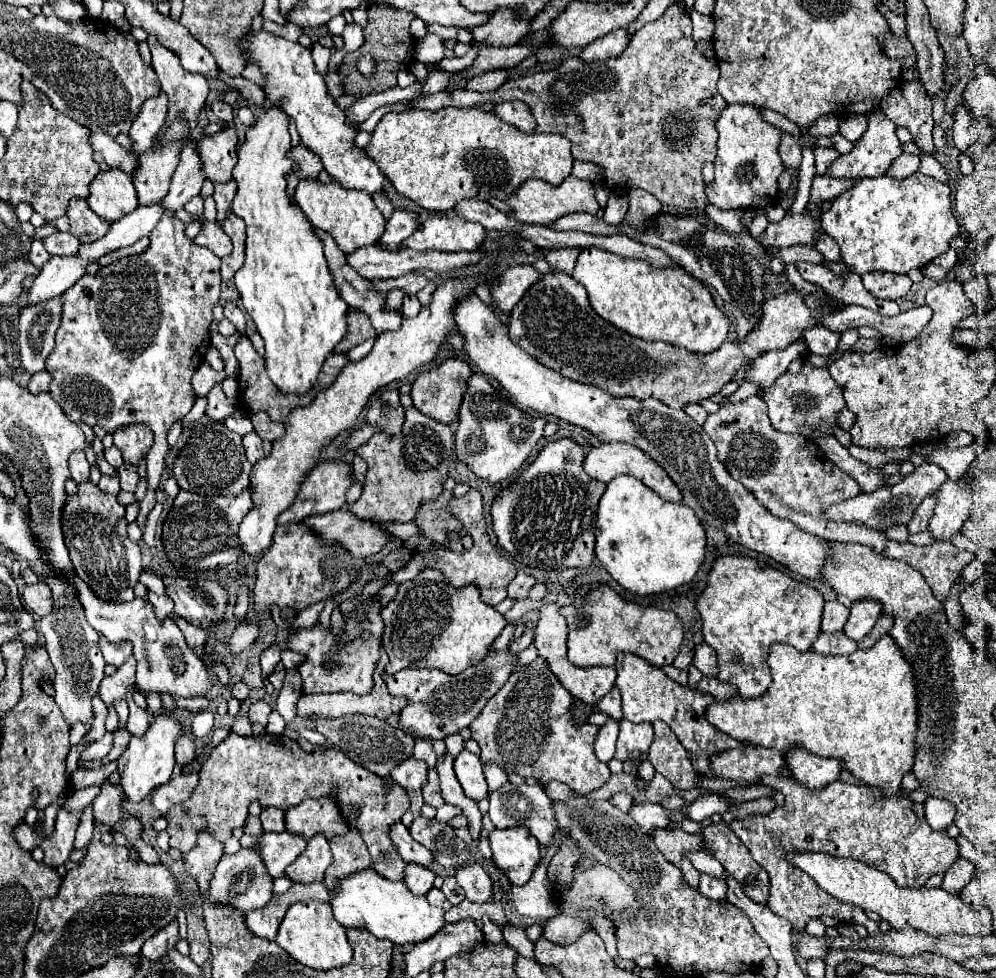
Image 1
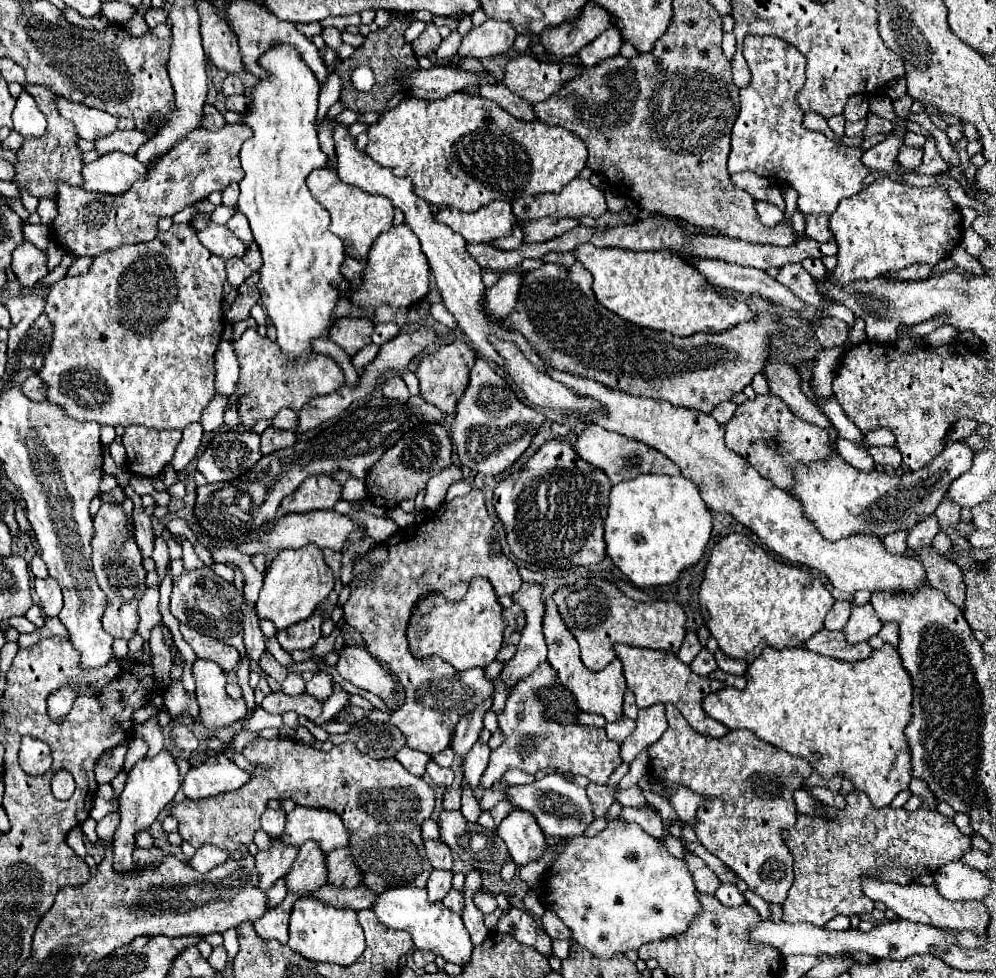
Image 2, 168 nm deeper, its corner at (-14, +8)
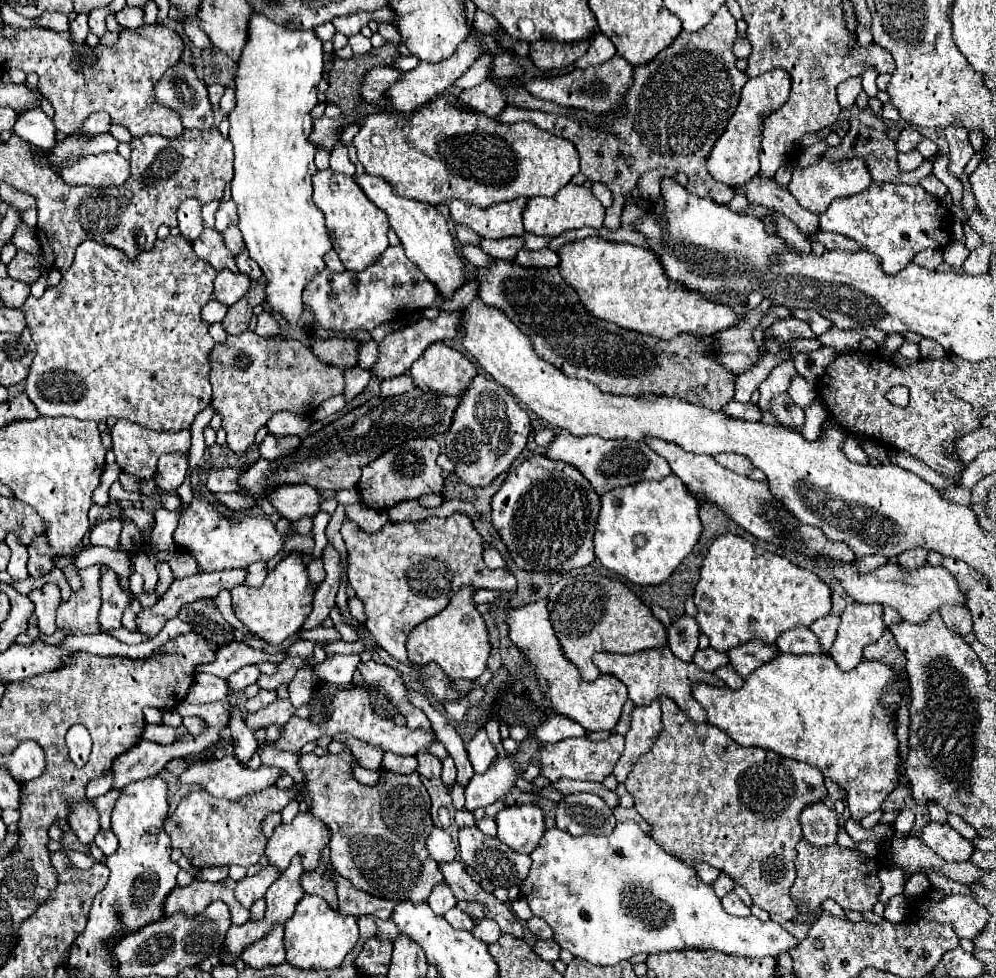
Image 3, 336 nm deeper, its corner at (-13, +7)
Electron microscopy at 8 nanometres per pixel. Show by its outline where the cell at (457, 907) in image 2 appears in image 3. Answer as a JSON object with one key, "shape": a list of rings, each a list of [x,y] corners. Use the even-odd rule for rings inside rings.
{"shape":[[[457,906],[445,914],[445,920],[453,928],[459,928],[459,930],[473,930],[473,926],[475,926],[475,922],[465,912],[461,912]]]}

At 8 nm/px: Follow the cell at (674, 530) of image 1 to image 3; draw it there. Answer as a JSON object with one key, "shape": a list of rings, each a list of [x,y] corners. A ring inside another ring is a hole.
{"shape":[[[675,476],[643,480],[615,488],[601,496],[601,512],[595,532],[595,556],[607,568],[633,584],[653,586],[665,582],[687,558],[703,532],[699,502]]]}

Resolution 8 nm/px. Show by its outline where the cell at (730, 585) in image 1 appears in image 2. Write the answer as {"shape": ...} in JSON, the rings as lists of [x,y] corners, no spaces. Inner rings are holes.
{"shape":[[[730,533],[720,539],[710,551],[704,579],[700,585],[700,603],[706,605],[706,627],[710,635],[716,637],[720,649],[732,659],[744,659],[752,663],[766,647],[802,647],[808,637],[812,637],[824,627],[824,617],[832,609],[834,597],[820,577],[812,575],[810,571],[776,561],[768,551],[764,551],[742,533]]]}

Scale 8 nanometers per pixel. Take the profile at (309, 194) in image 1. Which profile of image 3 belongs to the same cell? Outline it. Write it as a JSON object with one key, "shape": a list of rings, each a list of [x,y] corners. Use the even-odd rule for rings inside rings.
{"shape":[[[317,170],[313,174],[313,200],[325,214],[325,222],[331,232],[333,246],[347,270],[367,268],[389,246],[387,214],[381,208],[373,206],[373,202],[361,192],[361,188],[353,182],[353,178],[333,172],[333,170]]]}

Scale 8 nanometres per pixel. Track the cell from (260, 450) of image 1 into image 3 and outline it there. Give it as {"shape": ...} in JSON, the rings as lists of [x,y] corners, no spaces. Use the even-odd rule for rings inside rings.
{"shape":[[[267,434],[263,442],[259,444],[259,454],[263,458],[277,458],[281,454],[289,454],[289,450],[295,450],[299,446],[299,436],[273,436]]]}

